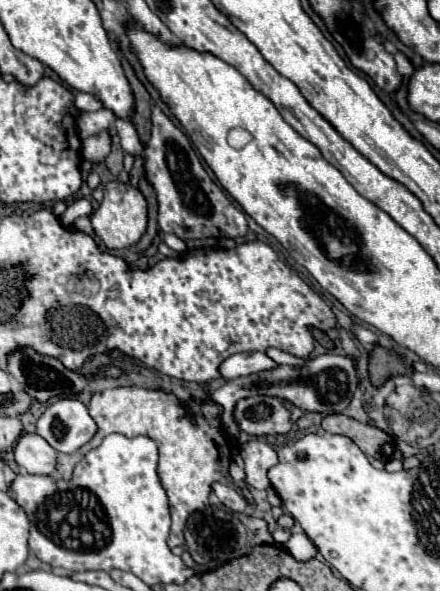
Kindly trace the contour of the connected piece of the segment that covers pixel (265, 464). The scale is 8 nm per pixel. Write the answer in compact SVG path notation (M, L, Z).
M251 439L241 445L241 457L245 461L245 473L247 473L247 485L255 489L267 489L271 483L267 479L269 467L277 463L277 453L273 447L269 447L265 441Z

